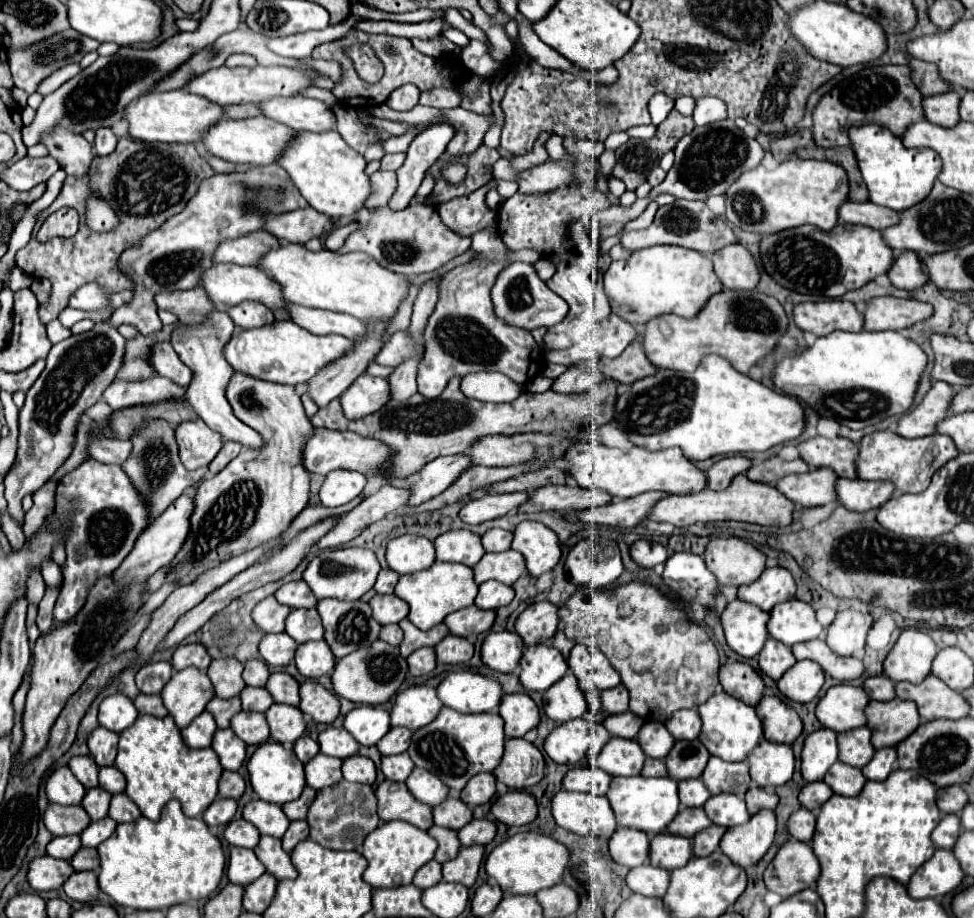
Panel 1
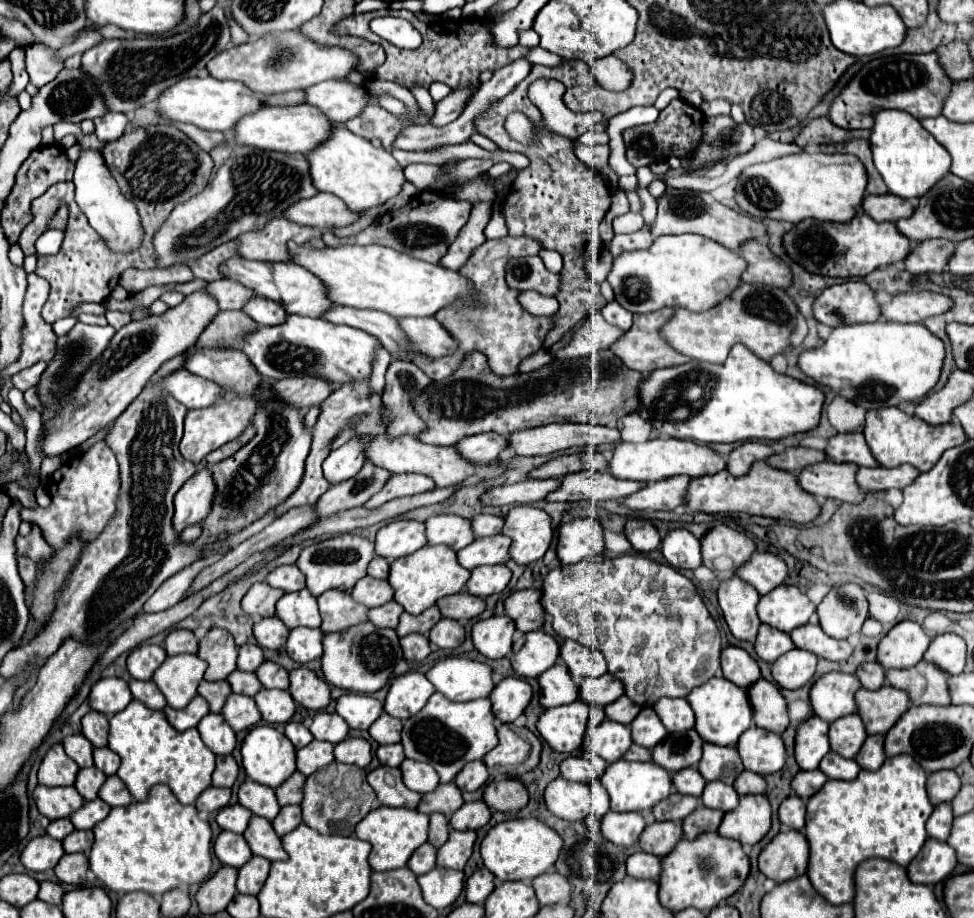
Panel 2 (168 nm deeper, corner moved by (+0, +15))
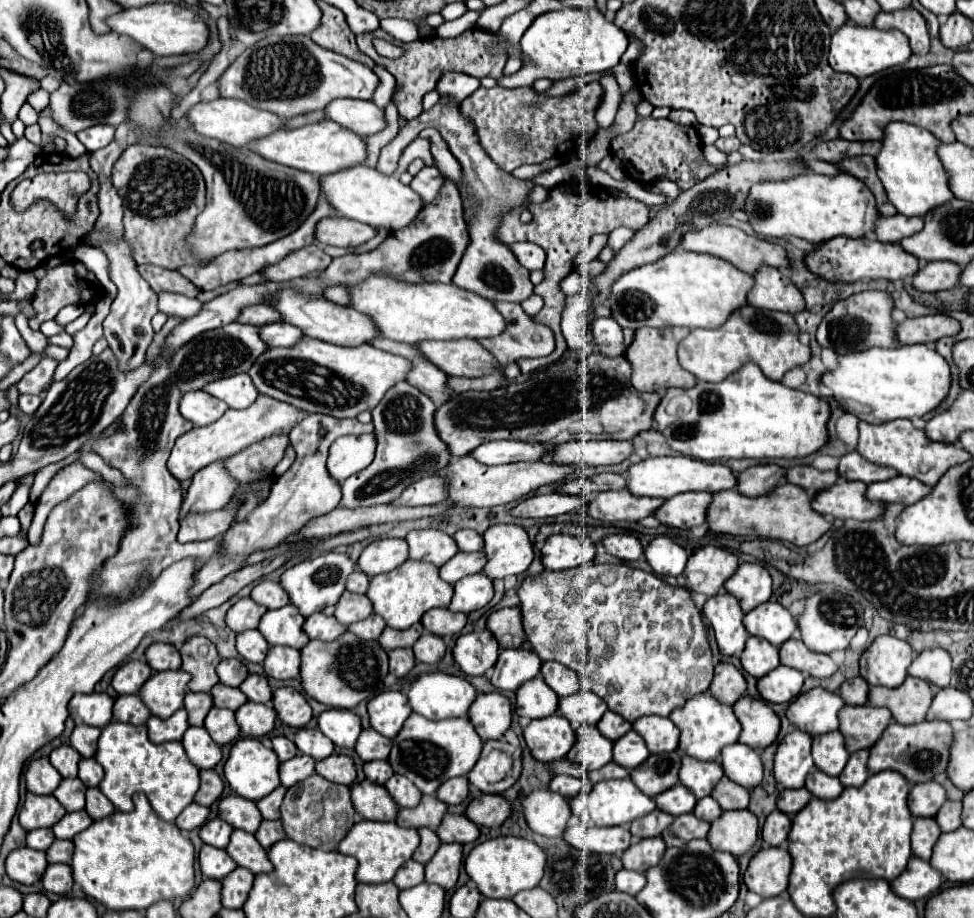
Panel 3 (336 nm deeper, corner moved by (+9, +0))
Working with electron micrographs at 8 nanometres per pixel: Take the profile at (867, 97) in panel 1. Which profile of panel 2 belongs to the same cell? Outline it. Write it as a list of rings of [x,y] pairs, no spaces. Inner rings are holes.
[[[899,54],[899,56],[877,56],[865,70],[861,70],[849,86],[833,100],[829,120],[841,128],[857,130],[871,128],[877,110],[895,108],[905,110],[915,118],[933,118],[943,110],[943,100],[951,92],[953,80],[939,68],[939,58],[929,54]]]

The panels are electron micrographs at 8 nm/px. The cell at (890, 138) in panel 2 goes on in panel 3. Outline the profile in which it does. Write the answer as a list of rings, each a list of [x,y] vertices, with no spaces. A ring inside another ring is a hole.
[[[888,123],[884,127],[882,147],[876,155],[878,177],[886,189],[890,203],[906,217],[922,217],[926,211],[948,203],[954,195],[948,191],[948,179],[936,155],[938,139],[926,129],[908,123]]]

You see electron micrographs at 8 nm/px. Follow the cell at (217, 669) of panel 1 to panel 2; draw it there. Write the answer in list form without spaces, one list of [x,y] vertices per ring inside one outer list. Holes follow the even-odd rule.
[[[211,628],[207,632],[207,636],[199,640],[199,652],[197,652],[197,656],[203,658],[209,664],[209,668],[205,670],[205,680],[209,680],[209,682],[225,680],[237,668],[237,646],[235,646],[233,638],[223,628]]]

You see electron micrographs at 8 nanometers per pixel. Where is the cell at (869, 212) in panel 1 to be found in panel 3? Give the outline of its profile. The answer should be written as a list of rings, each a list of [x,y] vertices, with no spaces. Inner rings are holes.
[[[892,215],[892,217],[878,217],[874,223],[874,235],[878,241],[898,243],[904,237],[910,237],[922,229],[922,217],[906,217],[906,215]]]

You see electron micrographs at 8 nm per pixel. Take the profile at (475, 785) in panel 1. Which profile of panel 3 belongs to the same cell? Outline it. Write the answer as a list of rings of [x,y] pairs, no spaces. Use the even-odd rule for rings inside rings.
[[[454,777],[438,789],[438,799],[442,799],[446,805],[460,805],[470,795],[470,783],[468,777]]]

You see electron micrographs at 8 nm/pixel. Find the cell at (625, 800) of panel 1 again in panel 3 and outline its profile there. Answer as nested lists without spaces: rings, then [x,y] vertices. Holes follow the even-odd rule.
[[[616,779],[616,781],[600,781],[592,787],[590,793],[580,792],[570,801],[572,814],[580,819],[583,827],[626,827],[630,831],[630,824],[634,819],[640,819],[656,809],[652,797],[642,793],[632,779]],[[590,794],[590,795],[589,795]],[[598,825],[598,826],[597,826]]]

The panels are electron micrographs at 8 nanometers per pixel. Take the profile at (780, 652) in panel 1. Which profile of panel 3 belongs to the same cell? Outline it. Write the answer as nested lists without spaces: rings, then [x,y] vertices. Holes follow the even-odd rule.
[[[748,637],[746,649],[740,657],[740,663],[742,663],[746,673],[760,679],[760,677],[764,677],[766,673],[770,673],[772,669],[776,669],[780,665],[778,649],[774,645],[770,645],[766,639]]]

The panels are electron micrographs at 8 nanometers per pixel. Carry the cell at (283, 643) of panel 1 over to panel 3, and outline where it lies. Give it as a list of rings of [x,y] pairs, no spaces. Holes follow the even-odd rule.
[[[254,629],[254,631],[244,631],[236,637],[236,649],[246,661],[264,663],[270,645],[264,639],[264,635],[258,629]]]

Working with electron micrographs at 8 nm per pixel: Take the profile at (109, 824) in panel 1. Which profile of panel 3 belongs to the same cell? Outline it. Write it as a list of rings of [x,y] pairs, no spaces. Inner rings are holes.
[[[76,811],[76,813],[66,813],[54,827],[54,835],[56,839],[72,839],[74,835],[78,835],[80,831],[88,829],[92,825],[92,819],[86,811]]]

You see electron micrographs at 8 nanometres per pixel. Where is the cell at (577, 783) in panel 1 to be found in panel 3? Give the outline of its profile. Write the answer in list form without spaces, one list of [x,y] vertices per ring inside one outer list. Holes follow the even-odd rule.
[[[554,775],[550,781],[550,789],[564,795],[566,799],[572,799],[582,791],[582,781],[570,775]]]

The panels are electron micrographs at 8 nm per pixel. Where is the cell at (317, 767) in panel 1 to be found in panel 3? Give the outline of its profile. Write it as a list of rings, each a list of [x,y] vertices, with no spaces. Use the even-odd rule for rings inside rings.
[[[298,753],[294,759],[280,763],[280,781],[284,787],[292,787],[304,781],[306,777],[314,775],[314,767],[316,767],[316,759],[312,759],[310,755]]]

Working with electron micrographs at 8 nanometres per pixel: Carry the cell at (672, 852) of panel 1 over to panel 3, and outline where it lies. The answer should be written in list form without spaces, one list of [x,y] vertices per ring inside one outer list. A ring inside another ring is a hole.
[[[661,836],[642,839],[636,845],[630,845],[628,851],[622,857],[624,867],[630,867],[634,871],[648,871],[650,867],[656,867],[666,851],[666,843]]]

